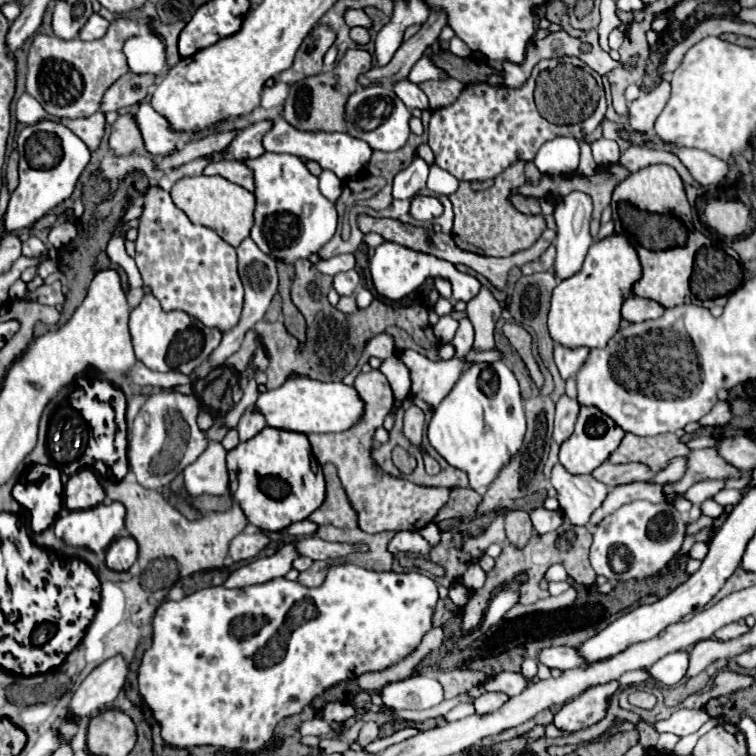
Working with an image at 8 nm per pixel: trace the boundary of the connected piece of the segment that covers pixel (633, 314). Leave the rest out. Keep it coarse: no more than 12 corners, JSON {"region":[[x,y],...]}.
{"region":[[628,297],[622,317],[632,323],[656,319],[664,307],[652,299]]}

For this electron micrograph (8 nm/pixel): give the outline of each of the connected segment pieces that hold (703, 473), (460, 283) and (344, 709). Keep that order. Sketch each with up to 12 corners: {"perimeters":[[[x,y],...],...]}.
{"perimeters":[[[716,449],[688,455],[682,479],[663,485],[666,502],[704,479],[738,479],[744,473]],[[382,243],[370,257],[372,283],[398,301],[422,279],[444,277],[454,301],[470,301],[482,283],[452,263]],[[328,703],[322,715],[328,723],[356,717],[350,703]]]}

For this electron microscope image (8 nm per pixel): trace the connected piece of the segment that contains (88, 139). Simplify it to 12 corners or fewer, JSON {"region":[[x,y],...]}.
{"region":[[98,111],[88,119],[60,119],[90,151],[104,137],[106,117]]}

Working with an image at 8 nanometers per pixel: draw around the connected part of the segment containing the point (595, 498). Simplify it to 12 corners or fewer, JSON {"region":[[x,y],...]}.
{"region":[[560,463],[550,483],[572,525],[586,525],[608,487]]}

